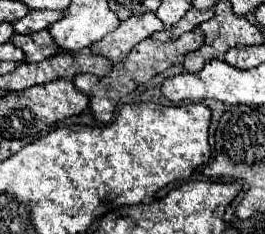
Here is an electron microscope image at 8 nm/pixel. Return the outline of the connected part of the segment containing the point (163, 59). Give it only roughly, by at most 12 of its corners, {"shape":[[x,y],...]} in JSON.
{"shape":[[199,30],[139,42],[109,76],[73,80],[107,124],[123,96],[203,46]]}

